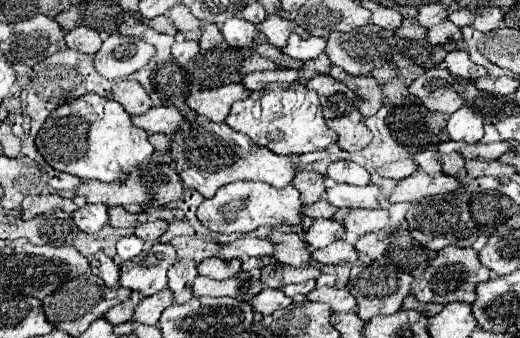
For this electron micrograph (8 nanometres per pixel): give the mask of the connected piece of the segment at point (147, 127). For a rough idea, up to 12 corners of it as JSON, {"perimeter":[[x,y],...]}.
{"perimeter":[[175,107],[131,117],[135,127],[173,135],[183,121]]}

